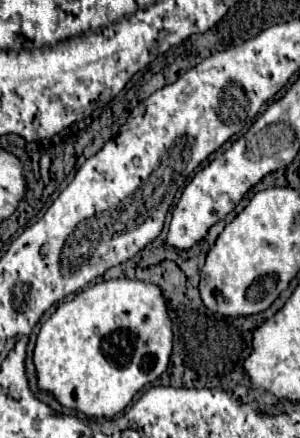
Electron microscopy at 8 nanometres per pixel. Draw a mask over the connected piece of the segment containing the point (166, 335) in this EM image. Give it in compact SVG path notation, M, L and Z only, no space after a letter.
M112 279L96 283L78 293L72 301L58 305L38 333L32 361L36 367L38 389L52 393L62 407L76 409L88 417L112 419L124 411L124 407L144 385L164 373L170 353L172 323L160 287L146 285L136 279Z

